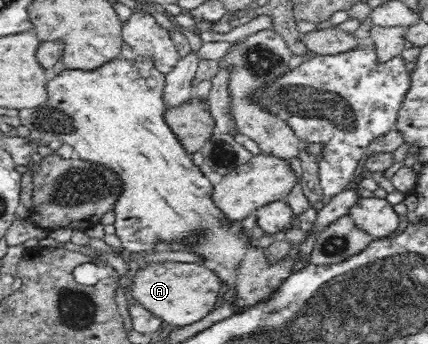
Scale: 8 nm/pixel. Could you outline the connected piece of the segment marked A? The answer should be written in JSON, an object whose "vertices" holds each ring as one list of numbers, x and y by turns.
{"vertices":[[165,261,150,263,144,268,139,268,129,283,128,295,136,303,162,322,179,327,190,326,202,320,208,313,212,313,212,305,218,299,216,275,204,267]]}

